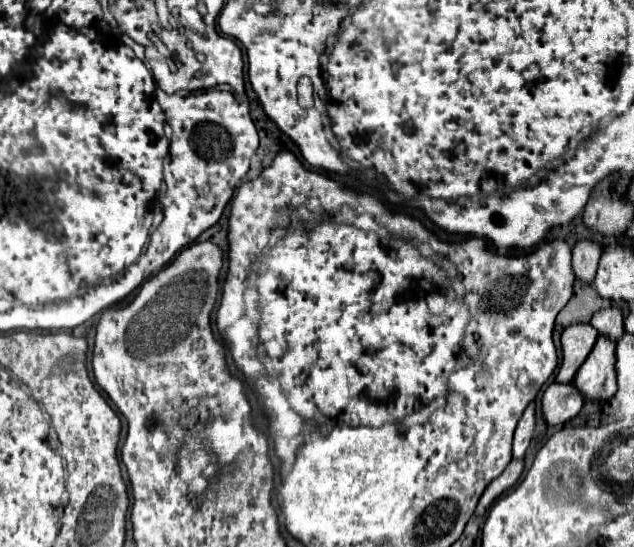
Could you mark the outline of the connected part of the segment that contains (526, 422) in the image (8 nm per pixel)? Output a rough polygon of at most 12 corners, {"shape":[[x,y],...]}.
{"shape":[[530,402],[514,432],[514,458],[522,458],[536,430]]}

